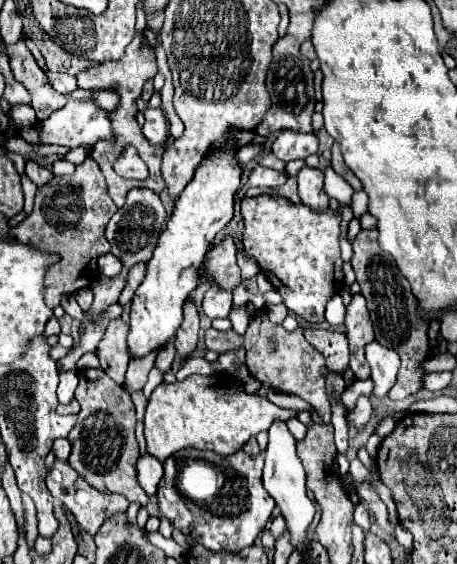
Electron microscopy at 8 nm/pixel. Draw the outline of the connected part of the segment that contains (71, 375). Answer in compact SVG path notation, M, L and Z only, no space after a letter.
M69 370L69 372L63 372L61 374L61 382L59 382L59 402L61 404L69 404L73 400L73 392L77 388L77 374L75 370Z

